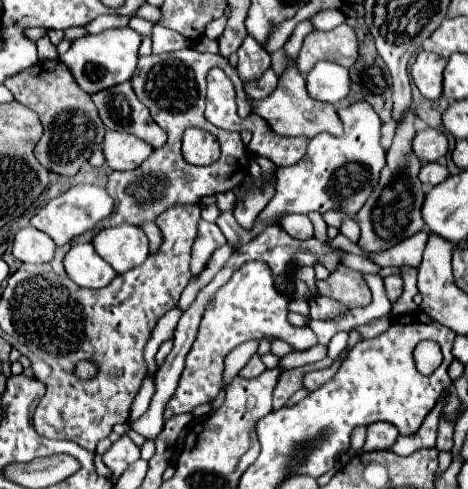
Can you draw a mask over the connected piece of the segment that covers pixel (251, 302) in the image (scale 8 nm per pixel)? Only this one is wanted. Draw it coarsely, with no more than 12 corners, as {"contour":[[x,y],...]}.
{"contour":[[261,261],[237,269],[205,307],[165,419],[211,403],[227,353],[273,335],[317,345],[287,323],[291,297]]}

